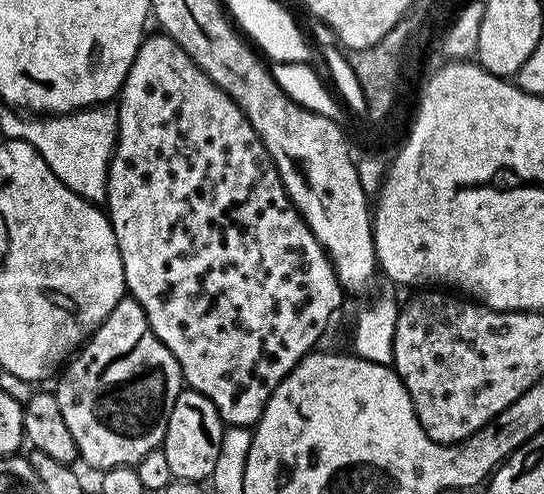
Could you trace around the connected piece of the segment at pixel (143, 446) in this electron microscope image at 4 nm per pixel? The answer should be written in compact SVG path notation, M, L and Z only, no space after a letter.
M123 298L118 302L115 310L107 314L104 322L64 365L60 376L55 395L59 410L63 410L63 422L67 422L71 438L75 438L77 454L82 461L85 459L96 470L124 464L135 466L143 454L152 448L162 447L175 398L183 390L181 367L179 362L175 362L171 350L167 350L167 346L155 338L147 322L147 314L143 314L143 306L139 306L139 302L131 298Z

